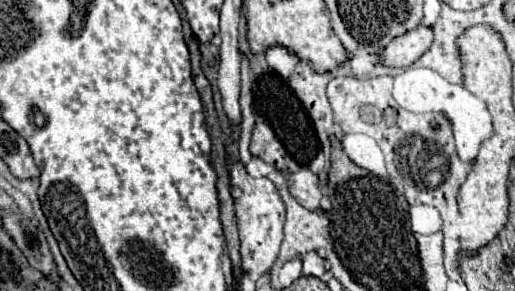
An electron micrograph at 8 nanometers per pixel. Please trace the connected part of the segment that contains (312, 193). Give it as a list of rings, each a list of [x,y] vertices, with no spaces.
[[[302,165],[296,173],[294,171],[286,171],[286,179],[290,181],[290,185],[288,185],[290,195],[300,205],[304,205],[308,209],[320,209],[322,193],[318,189],[318,177],[306,165]]]

